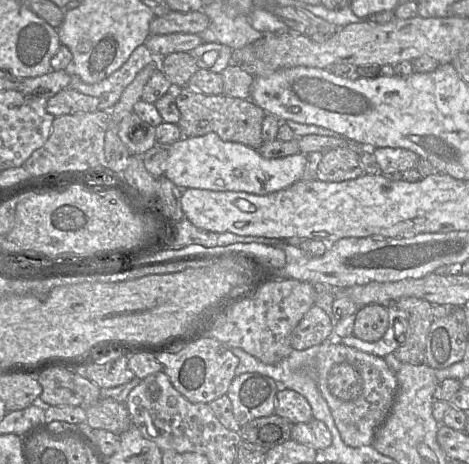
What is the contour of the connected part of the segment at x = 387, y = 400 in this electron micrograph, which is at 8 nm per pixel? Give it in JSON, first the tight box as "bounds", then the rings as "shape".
{"bounds":[318,333,397,447],"shape":[[[334,333],[320,344],[318,388],[328,404],[343,442],[351,447],[372,445],[374,434],[386,420],[397,391],[397,377],[384,358],[341,343]]]}

